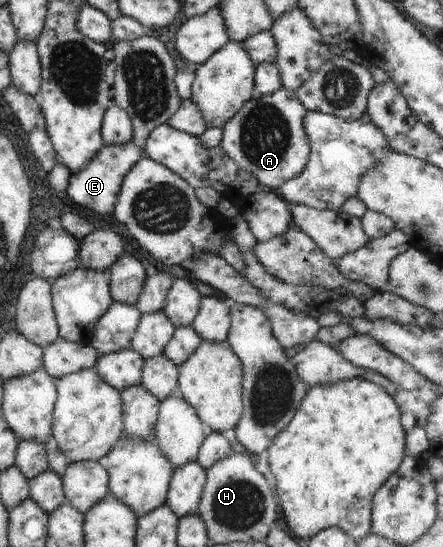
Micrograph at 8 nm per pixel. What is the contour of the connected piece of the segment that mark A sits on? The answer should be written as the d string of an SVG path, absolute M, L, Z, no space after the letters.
M280 87L276 92L264 96L255 95L247 100L231 120L221 128L222 136L219 147L241 169L249 172L265 190L276 191L284 181L298 176L304 170L309 157L309 144L304 134L302 119L305 108L296 100L292 91Z

